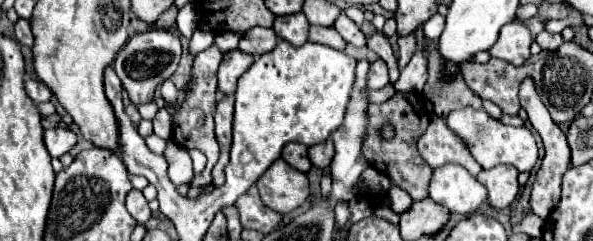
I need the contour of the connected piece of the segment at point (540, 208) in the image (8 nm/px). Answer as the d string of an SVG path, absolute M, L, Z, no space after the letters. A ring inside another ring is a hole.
M526 78L520 84L520 106L528 112L528 120L532 122L532 126L536 128L536 132L542 136L542 142L544 142L544 148L546 148L542 166L536 172L536 180L532 184L532 194L530 194L530 208L532 208L532 212L538 214L538 216L542 216L546 220L550 216L550 212L558 204L558 198L560 198L560 192L562 192L562 176L570 168L570 148L568 148L566 134L560 130L558 124L554 124L554 120L550 118L550 112L542 104L532 78Z

